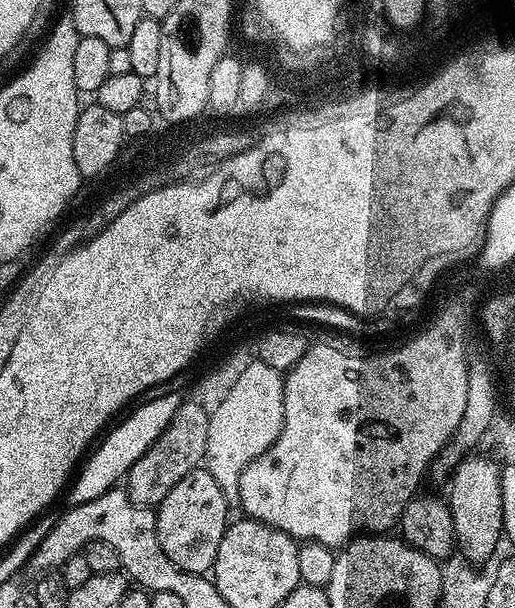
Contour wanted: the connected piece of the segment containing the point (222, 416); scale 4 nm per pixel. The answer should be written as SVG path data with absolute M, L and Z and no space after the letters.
M253 361L237 378L229 390L228 397L221 402L208 421L208 445L204 466L220 485L227 504L240 504L240 473L256 461L280 437L284 425L284 385L283 372L272 369L272 365Z

